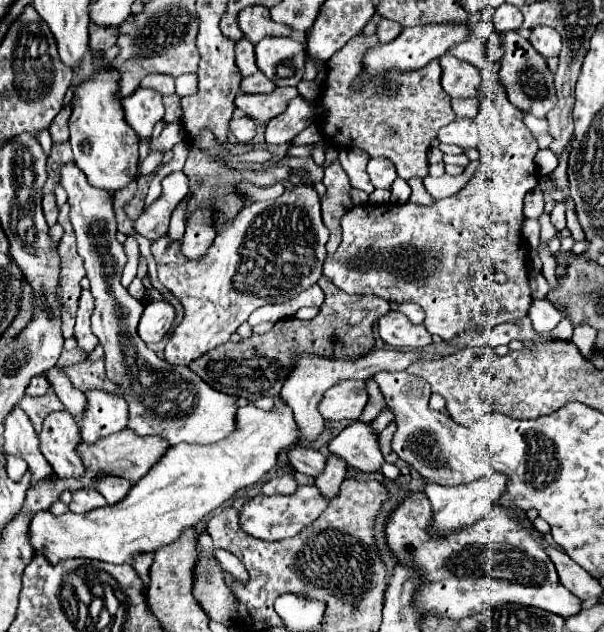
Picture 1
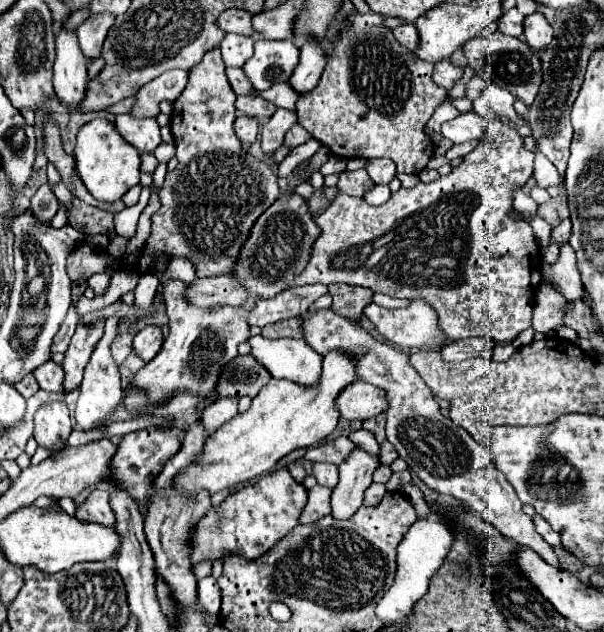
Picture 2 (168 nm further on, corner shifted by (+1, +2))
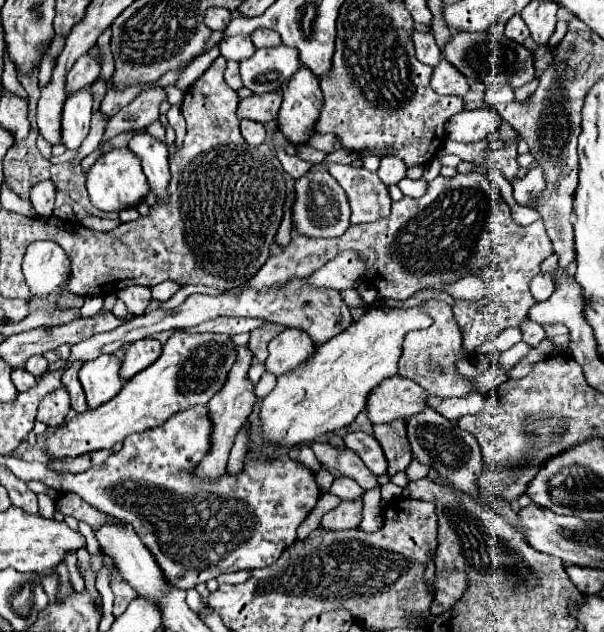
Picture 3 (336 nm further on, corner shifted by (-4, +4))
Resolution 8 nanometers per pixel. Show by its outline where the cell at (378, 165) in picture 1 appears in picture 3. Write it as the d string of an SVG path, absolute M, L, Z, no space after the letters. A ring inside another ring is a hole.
M382 157L378 175L386 185L396 185L400 179L406 177L406 165L398 157Z

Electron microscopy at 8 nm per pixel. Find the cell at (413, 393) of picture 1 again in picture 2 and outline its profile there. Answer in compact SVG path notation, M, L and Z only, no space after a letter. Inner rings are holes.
M331 309L317 311L313 315L303 315L305 341L319 353L341 351L355 359L357 379L373 383L387 393L387 439L399 453L399 457L409 465L419 479L441 495L451 495L465 501L473 511L477 511L487 523L491 523L501 535L511 537L517 543L531 547L547 563L561 569L561 561L553 547L537 535L533 519L523 513L523 505L517 499L511 483L497 471L491 453L479 441L475 441L463 427L455 425L449 417L443 417L437 399L419 377L419 373L409 365L409 355L393 349L387 343L373 339L361 325L335 315Z

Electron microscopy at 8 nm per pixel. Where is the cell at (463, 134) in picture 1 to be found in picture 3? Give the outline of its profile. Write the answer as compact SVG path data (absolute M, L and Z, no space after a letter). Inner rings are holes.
M482 107L476 111L460 111L448 121L446 135L458 143L472 143L482 141L490 133L494 133L500 125L500 117L494 109Z

